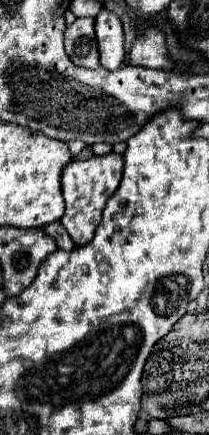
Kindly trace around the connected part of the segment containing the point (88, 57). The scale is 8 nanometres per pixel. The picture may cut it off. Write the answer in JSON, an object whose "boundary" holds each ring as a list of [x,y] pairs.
{"boundary":[[[77,18],[65,30],[65,52],[73,64],[83,68],[99,66],[97,38],[93,30],[93,18]]]}

